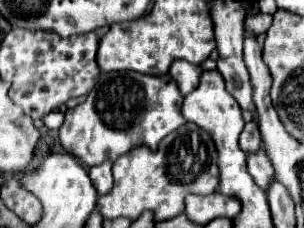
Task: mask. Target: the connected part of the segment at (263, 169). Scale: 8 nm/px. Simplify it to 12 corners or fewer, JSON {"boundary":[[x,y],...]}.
{"boundary":[[262,149],[246,157],[248,173],[266,189],[274,179],[270,157]]}

